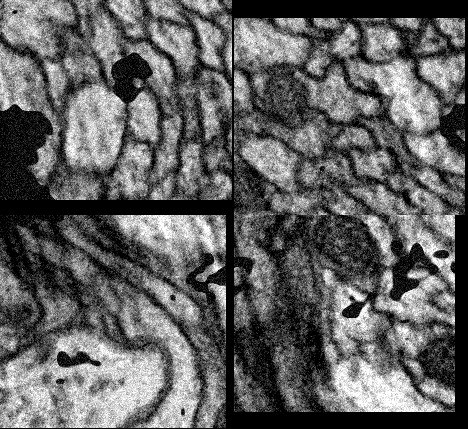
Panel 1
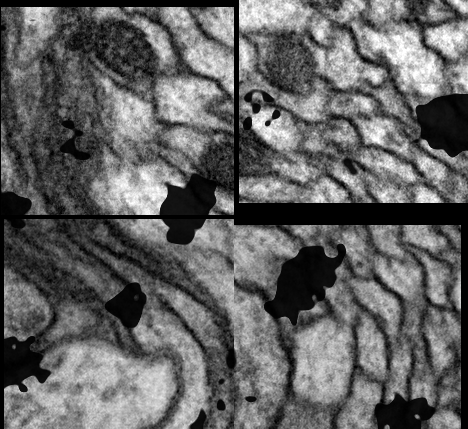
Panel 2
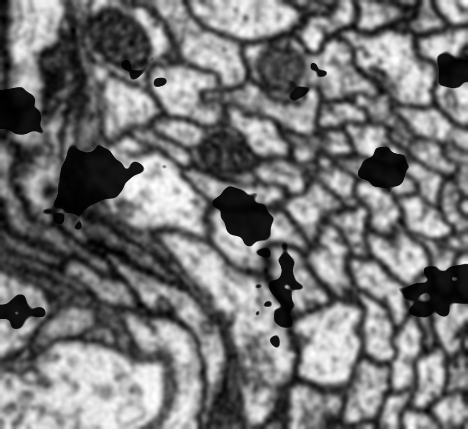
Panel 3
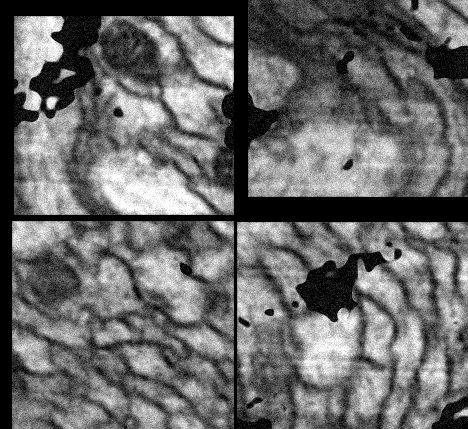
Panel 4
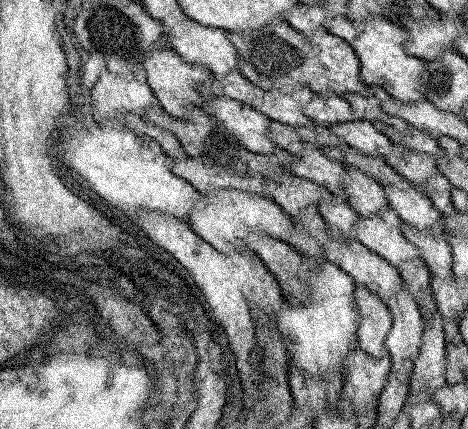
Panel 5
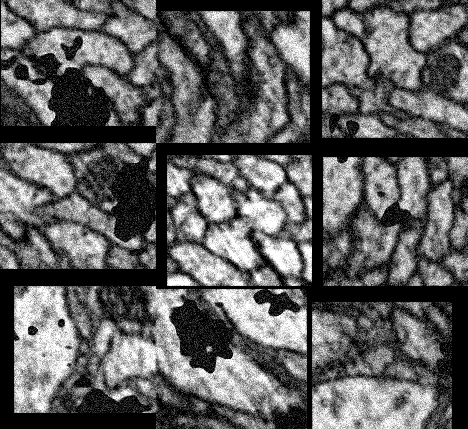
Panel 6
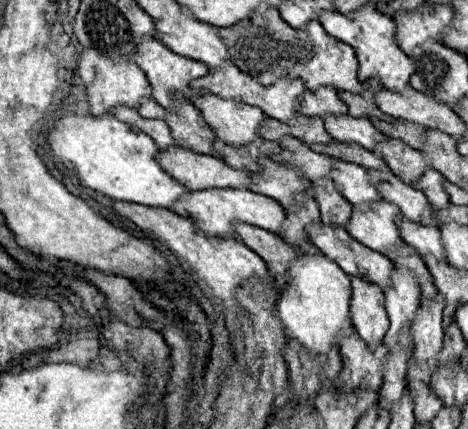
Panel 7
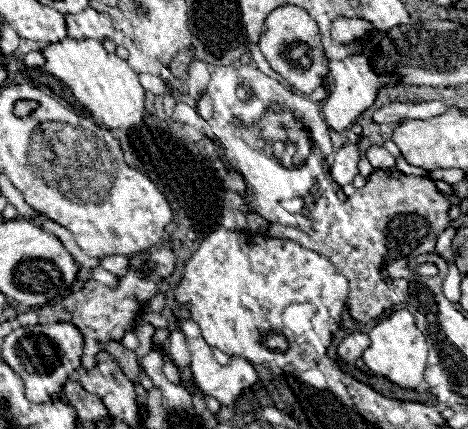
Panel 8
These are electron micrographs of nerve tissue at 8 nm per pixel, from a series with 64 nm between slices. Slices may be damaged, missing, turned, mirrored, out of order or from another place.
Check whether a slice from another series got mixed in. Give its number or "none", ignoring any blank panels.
8

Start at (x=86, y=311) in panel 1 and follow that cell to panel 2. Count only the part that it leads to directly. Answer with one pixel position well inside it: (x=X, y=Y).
(x=104, y=329)

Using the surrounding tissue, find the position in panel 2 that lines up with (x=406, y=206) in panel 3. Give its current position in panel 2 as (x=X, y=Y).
(x=410, y=194)

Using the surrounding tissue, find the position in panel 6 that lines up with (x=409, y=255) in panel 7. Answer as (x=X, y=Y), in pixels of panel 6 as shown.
(x=263, y=266)

